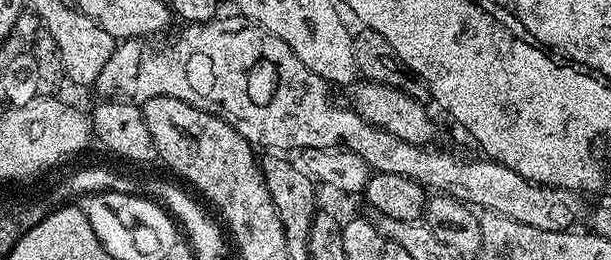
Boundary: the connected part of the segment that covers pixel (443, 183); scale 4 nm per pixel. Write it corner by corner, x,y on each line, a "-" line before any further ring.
216,17
208,21
208,23
188,23
182,29
176,39
167,39
164,43
158,43
160,40
155,37
146,39
125,39
115,44
115,51
109,57
109,61
105,61
105,65
101,69
101,73
94,76
93,91
99,94
98,98
103,101
130,101
136,105
148,103
153,97
177,97
181,101
185,101
189,105
193,105
197,109
201,109
210,115
216,115
218,119
224,119
230,127
237,133
241,133
241,137
245,137
245,141
250,143
256,149
262,147
271,147
275,153
291,153
294,147
298,149
329,149
330,147
343,147
346,151
357,153
357,157
361,157
361,161
365,161
372,172
375,173
393,173
397,177
409,177
416,179
417,182
435,193
446,193
455,199
461,200
468,205
474,205
476,208
483,211
495,211
498,215
509,217
513,221
521,221
521,225
533,225
537,229
545,229
546,231
569,231
576,226
575,223
583,215
583,203
578,194
573,191
566,191
560,187
544,187
538,183
530,183
525,177
521,177
521,173
517,173
512,167
507,167
504,163
494,163
492,159
486,157
478,157
479,159
466,159
463,155
454,155
451,151
442,151
436,145
420,145
410,143
409,141
401,141
401,137
397,137
393,133
389,133
385,129
381,129
377,125
373,125
369,121
365,121
356,113
350,106
342,107
339,103
334,103
331,100
329,84
327,80
322,79
320,75
313,74
309,68
301,61
301,57
297,57
297,53
293,53
293,49
289,49
289,45
285,45
285,41
281,41
281,37
277,37
273,33
269,33
263,27
259,27
250,19
242,17
234,17
235,19
223,19
224,17

